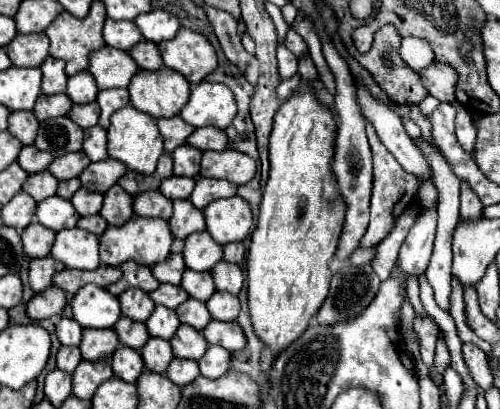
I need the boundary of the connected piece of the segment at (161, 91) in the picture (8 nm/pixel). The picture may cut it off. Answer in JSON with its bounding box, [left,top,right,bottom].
[129,70,189,118]

